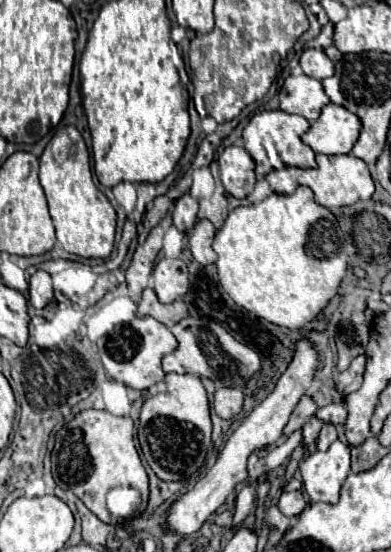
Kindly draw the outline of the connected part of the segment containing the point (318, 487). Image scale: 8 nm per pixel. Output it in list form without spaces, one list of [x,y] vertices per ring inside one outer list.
[[[335,440],[327,452],[313,452],[299,464],[303,488],[311,502],[337,504],[339,490],[349,474],[349,446]]]

